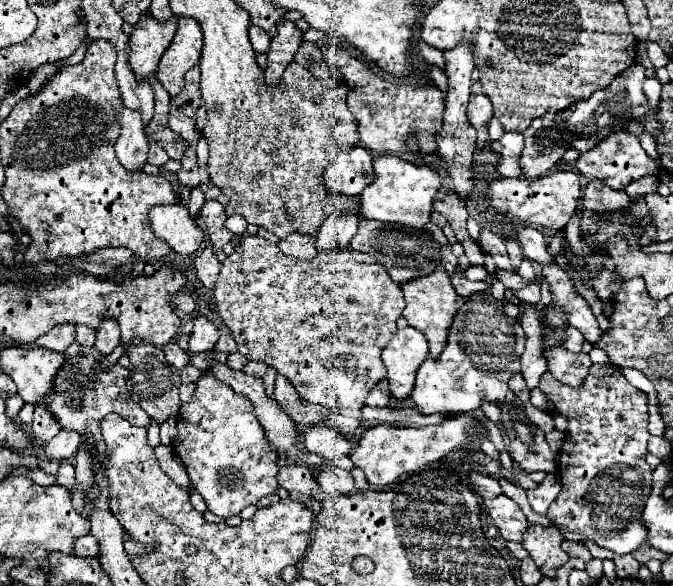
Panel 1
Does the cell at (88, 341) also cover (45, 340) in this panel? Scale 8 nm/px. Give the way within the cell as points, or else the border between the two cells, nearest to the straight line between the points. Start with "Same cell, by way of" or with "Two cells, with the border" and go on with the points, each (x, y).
Two cells, with the border (75, 341), (76, 324)

